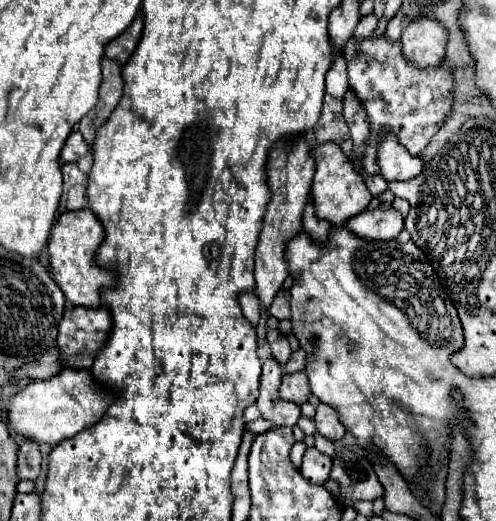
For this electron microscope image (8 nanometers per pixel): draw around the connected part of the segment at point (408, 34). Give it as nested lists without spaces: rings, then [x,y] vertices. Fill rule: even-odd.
[[[419,17],[405,27],[401,43],[405,57],[417,67],[433,67],[445,57],[447,29],[431,17]]]

